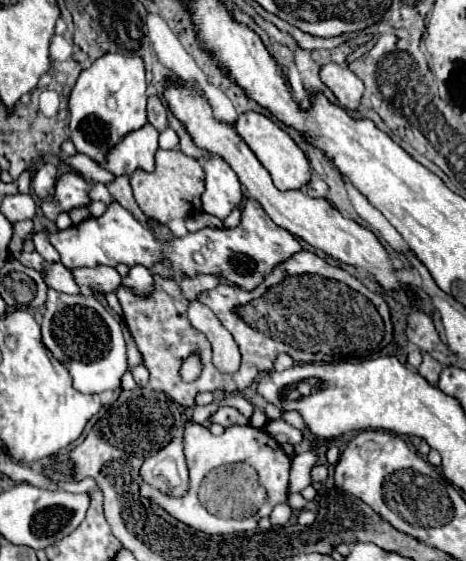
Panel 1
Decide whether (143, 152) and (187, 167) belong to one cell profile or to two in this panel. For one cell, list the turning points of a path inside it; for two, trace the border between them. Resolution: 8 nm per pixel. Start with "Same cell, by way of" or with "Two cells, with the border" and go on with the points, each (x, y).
Two cells, with the border (129, 177), (131, 177), (133, 175), (133, 172), (136, 172), (137, 170), (142, 170), (150, 173), (153, 172), (156, 166), (154, 157), (158, 149)

